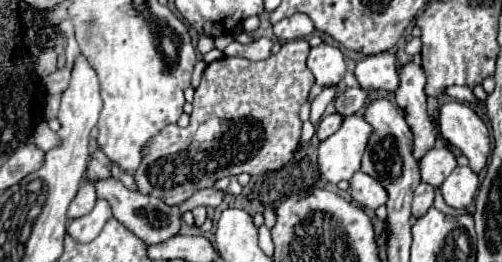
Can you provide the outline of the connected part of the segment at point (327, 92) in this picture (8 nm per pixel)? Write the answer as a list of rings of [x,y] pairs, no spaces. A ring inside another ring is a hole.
[[[335,86],[323,88],[322,92],[311,103],[309,120],[313,124],[320,121],[320,118],[325,112],[327,106],[334,100],[335,90]]]

